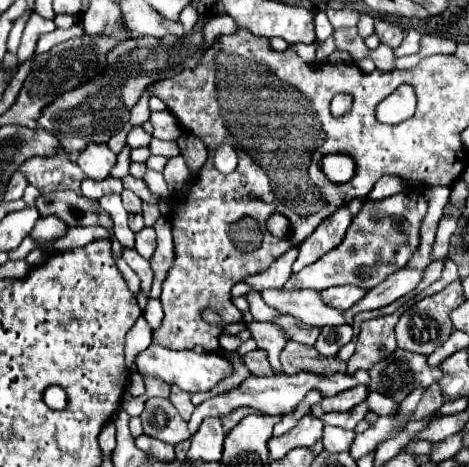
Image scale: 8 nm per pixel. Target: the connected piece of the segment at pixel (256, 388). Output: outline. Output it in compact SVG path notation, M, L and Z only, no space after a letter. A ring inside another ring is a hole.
M356 371L354 375L336 373L332 377L320 377L320 375L314 375L314 373L296 373L296 375L284 375L282 373L282 375L272 375L272 377L248 377L236 389L224 391L224 393L212 397L212 399L200 403L194 409L194 413L192 413L190 421L188 421L188 427L190 427L192 433L196 433L202 419L206 419L206 417L222 417L224 413L232 413L232 409L238 409L238 407L256 407L266 415L280 415L280 413L292 411L304 399L304 395L310 389L318 389L324 397L334 397L334 395L338 395L338 393L342 393L346 389L352 389L356 385L368 387L368 381L370 381L368 371Z

